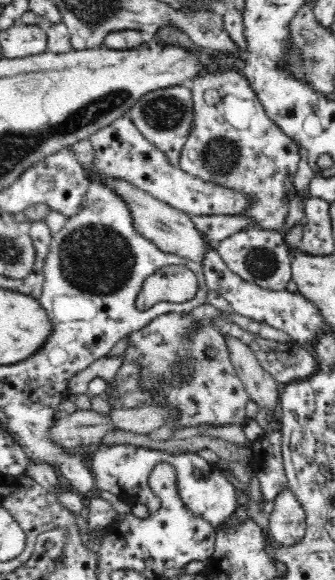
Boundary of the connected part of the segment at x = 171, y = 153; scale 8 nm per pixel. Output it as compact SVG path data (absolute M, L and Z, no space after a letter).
M189 85L170 86L146 93L146 96L130 107L126 115L130 117L144 138L160 150L172 166L179 164L181 151L194 121L193 97Z

